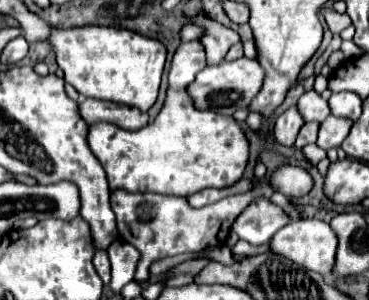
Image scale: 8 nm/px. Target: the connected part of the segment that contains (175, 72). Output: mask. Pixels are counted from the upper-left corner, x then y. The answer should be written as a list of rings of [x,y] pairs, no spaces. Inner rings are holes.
[[[199,42],[179,44],[169,68],[169,88],[157,118],[141,130],[123,130],[113,124],[89,128],[89,148],[101,162],[111,190],[159,192],[191,196],[203,188],[227,188],[243,178],[249,162],[249,138],[233,116],[199,110],[187,86],[205,68],[205,50]]]

